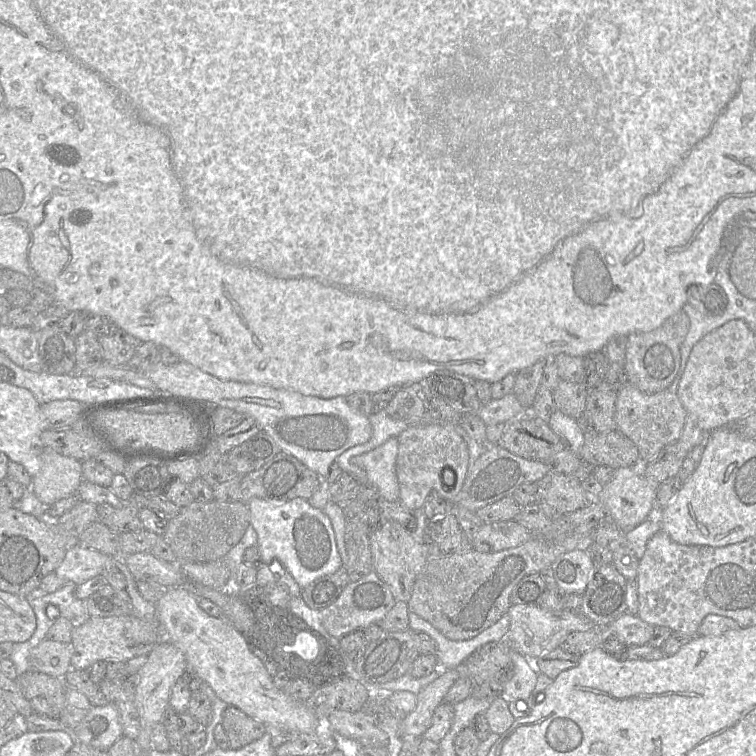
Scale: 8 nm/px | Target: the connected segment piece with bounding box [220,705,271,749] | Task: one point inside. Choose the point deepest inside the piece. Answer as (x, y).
(241, 729)

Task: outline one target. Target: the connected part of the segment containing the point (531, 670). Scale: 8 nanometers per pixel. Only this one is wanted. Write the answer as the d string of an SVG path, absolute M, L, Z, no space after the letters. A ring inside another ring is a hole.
M517 650L511 651L513 662L512 676L506 684L502 696L513 700L527 700L536 685L539 672L533 665L533 661L519 653Z

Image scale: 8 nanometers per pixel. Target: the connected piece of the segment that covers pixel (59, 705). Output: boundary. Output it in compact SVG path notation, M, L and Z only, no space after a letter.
M28 670L19 675L16 681L34 713L59 718L66 699L66 683L63 678Z

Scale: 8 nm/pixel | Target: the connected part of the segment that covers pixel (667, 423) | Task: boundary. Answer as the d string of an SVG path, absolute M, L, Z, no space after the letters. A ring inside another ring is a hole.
M626 383L617 391L616 427L637 446L641 463L651 461L664 447L680 439L686 417L687 412L677 393L672 393L668 389L647 394Z

